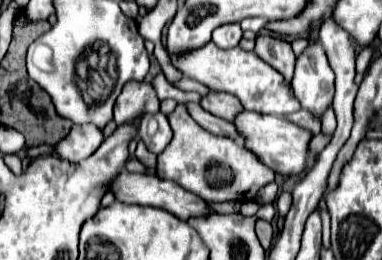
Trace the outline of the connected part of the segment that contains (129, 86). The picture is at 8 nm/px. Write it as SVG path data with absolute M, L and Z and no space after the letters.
M126 82L114 106L114 120L116 124L124 124L134 120L138 114L154 114L159 111L160 101L150 82Z

